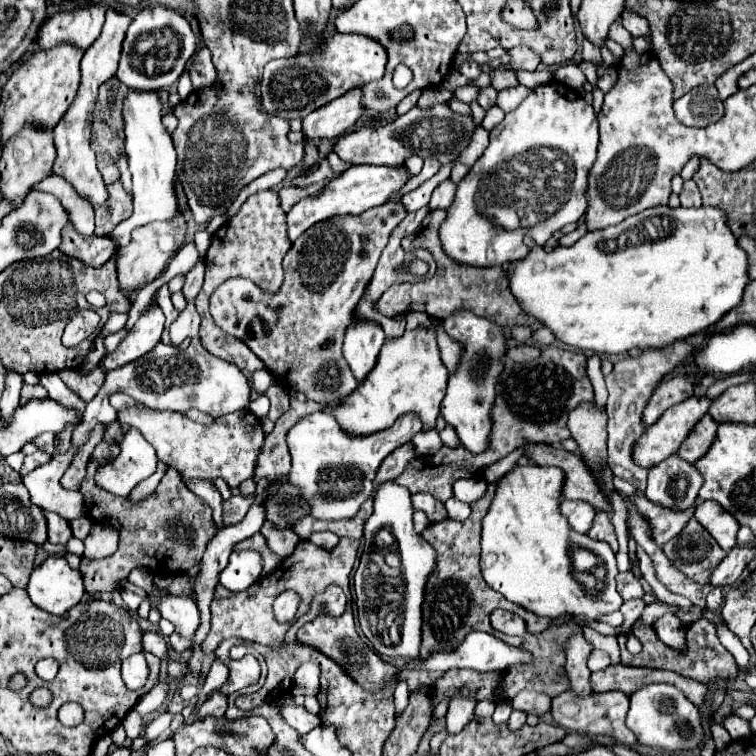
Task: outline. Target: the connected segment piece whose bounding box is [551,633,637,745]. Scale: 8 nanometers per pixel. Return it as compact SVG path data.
M571 633L567 637L567 641L563 643L563 651L567 657L565 669L571 681L571 691L561 693L559 697L553 699L553 709L551 715L555 719L555 723L559 727L563 727L565 731L571 733L585 733L585 735L609 735L613 737L617 743L623 745L635 745L637 739L633 735L633 731L625 725L625 717L629 711L629 697L623 695L621 691L611 691L611 693L603 693L603 695L593 695L591 687L589 687L589 667L587 667L587 659L593 653L593 645L585 639L583 633Z

